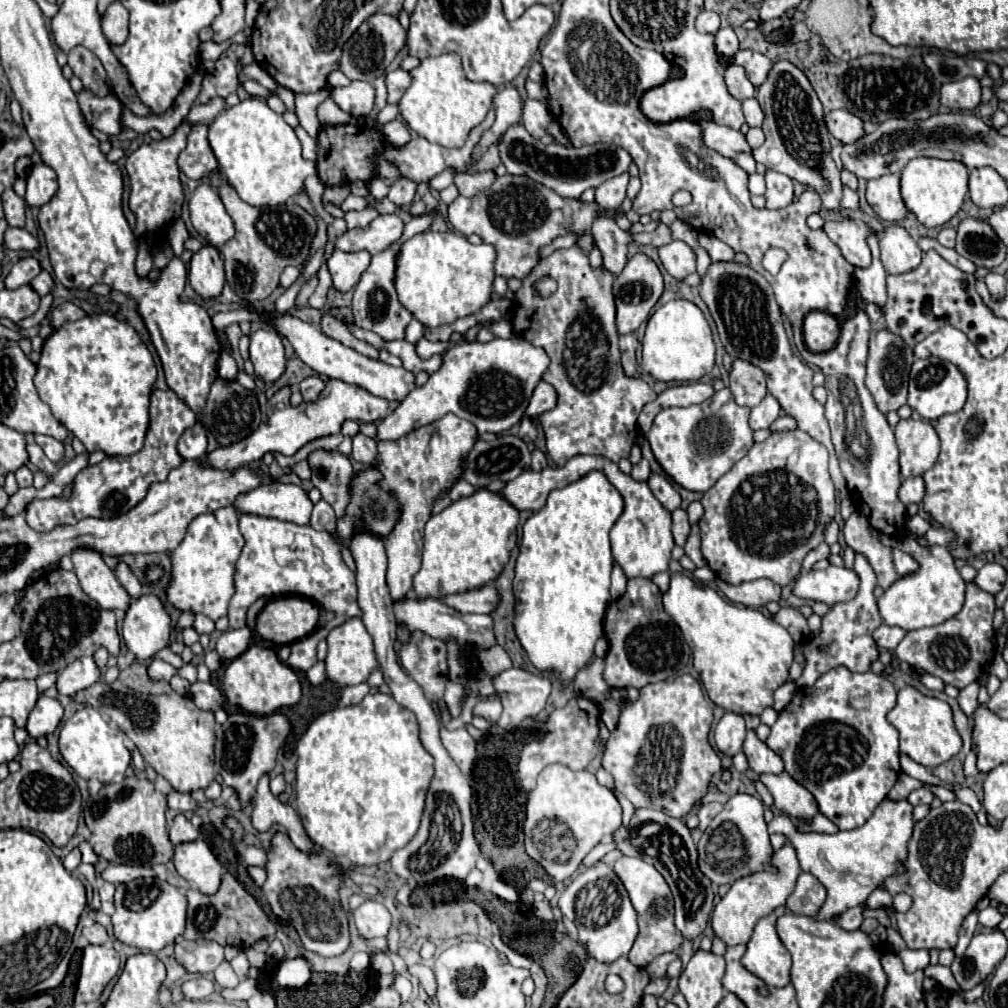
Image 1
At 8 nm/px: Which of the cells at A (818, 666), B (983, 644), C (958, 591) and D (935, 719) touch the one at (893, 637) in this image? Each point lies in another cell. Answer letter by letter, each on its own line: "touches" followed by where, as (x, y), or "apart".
A: touches (872, 636)
B: touches (900, 641)
C: touches (895, 625)
D: apart

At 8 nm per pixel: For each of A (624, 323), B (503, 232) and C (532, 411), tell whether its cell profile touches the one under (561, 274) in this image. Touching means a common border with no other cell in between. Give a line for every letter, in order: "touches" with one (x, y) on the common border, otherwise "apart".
A: touches (615, 306)
B: touches (530, 270)
C: touches (556, 397)

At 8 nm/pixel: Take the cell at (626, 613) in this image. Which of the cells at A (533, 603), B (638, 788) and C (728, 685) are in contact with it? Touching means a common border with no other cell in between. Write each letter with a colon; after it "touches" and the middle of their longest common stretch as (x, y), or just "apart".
A: touches (603, 618)
B: touches (662, 680)
C: touches (678, 627)

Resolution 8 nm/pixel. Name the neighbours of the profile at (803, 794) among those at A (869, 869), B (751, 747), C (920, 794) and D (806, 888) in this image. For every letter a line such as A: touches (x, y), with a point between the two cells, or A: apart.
A: touches (786, 815)
B: touches (772, 773)
C: apart
D: apart

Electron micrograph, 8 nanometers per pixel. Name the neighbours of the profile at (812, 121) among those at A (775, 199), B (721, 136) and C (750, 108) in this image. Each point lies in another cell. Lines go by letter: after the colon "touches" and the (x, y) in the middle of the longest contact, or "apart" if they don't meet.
A: touches (781, 173)
B: touches (752, 155)
C: touches (760, 109)

